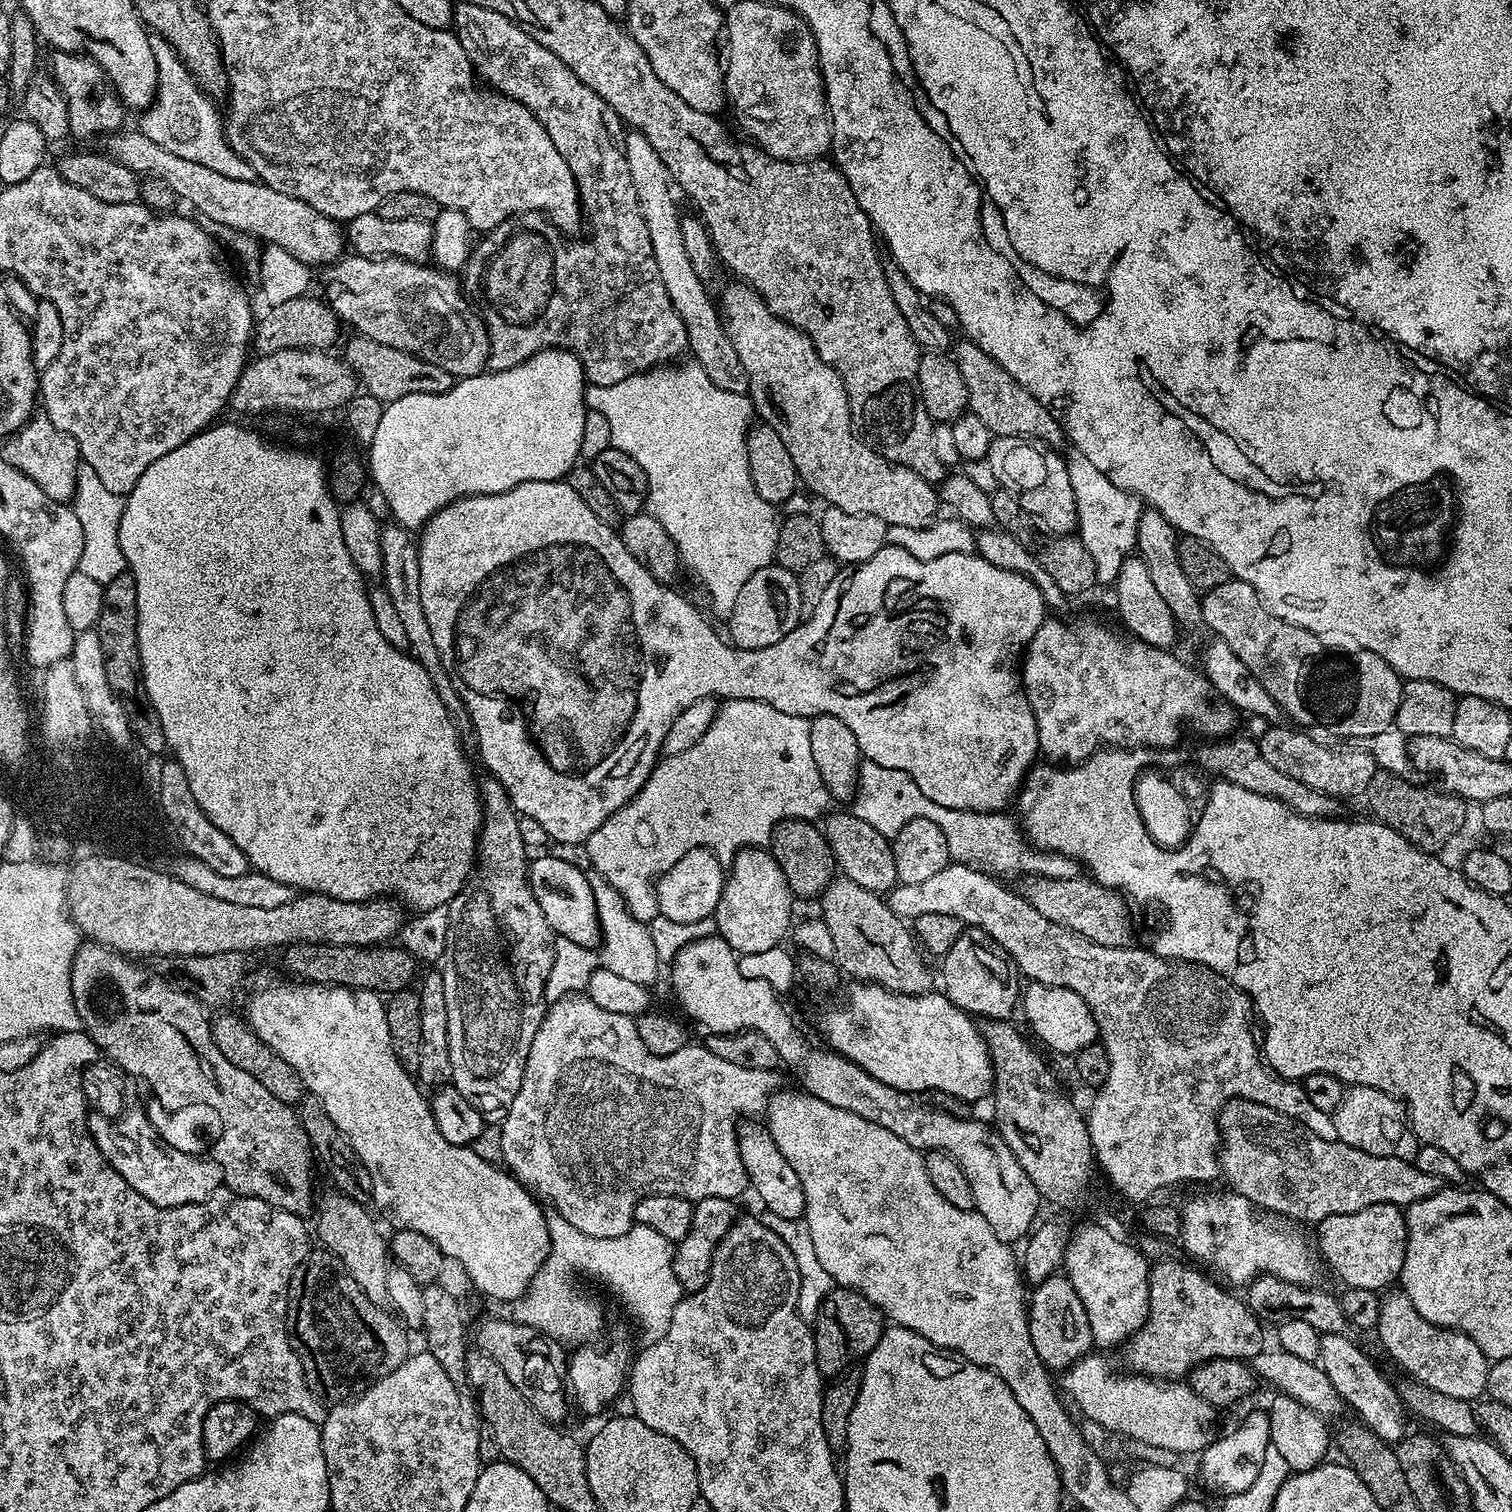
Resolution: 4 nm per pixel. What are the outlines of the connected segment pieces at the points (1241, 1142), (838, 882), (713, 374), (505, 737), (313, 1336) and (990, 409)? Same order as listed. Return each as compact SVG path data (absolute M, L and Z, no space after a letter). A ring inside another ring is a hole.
M1229 1100L1218 1113L1218 1129L1218 1168L1228 1179L1227 1187L1239 1196L1245 1196L1257 1209L1265 1208L1292 1220L1319 1222L1334 1214L1354 1214L1358 1210L1366 1210L1366 1206L1379 1204L1407 1206L1422 1198L1430 1198L1442 1187L1442 1182L1434 1178L1434 1174L1422 1174L1413 1161L1371 1156L1339 1140L1323 1140L1270 1106L1249 1100Z
M837 875L824 887L818 903L826 930L834 937L835 963L841 973L849 972L857 981L877 984L907 996L923 996L933 987L932 972L924 965L925 957L913 931L892 913L881 893L866 890L866 886Z
M635 130L625 131L622 147L626 166L630 170L630 183L634 186L636 205L642 214L642 222L646 222L646 234L650 238L650 246L654 250L654 262L658 262L658 274L662 274L662 286L670 294L670 302L682 318L686 326L688 352L702 370L706 370L706 378L714 386L731 392L747 393L748 371L742 366L742 358L738 358L738 350L730 342L724 332L724 325L719 311L708 305L708 296L704 293L705 285L690 266L690 258L686 258L680 233L681 213L676 213L676 200L671 196L673 185L666 170L666 162L658 158L654 146L650 146L650 138Z
M535 480L534 482L522 482L518 486L514 486L505 492L498 494L486 494L485 496L465 496L456 501L455 504L447 504L441 512L436 512L428 519L428 523L424 525L418 536L418 578L422 588L422 610L426 610L426 622L430 622L430 634L434 634L434 646L438 646L438 658L442 658L442 666L446 670L446 674L454 682L454 686L458 690L458 694L462 698L462 702L468 711L468 719L471 727L476 727L476 744L480 747L480 756L484 759L484 764L489 768L491 775L506 790L506 794L510 798L512 807L516 809L520 816L529 816L534 818L534 822L538 822L538 826L542 826L542 830L546 830L549 841L558 843L576 843L583 844L590 838L590 834L594 834L594 830L598 830L598 826L602 826L602 822L606 822L606 818L610 818L610 814L614 814L622 805L628 804L642 790L642 786L650 778L653 768L656 767L662 756L664 747L664 739L666 738L666 730L670 730L670 726L674 722L674 718L678 718L678 714L682 714L682 710L686 710L690 706L694 706L694 702L699 700L711 700L719 698L721 701L726 700L757 700L763 704L774 706L774 710L782 710L782 714L794 714L811 718L814 716L833 716L846 722L846 726L850 726L850 730L854 730L854 738L858 738L858 746L860 747L860 755L864 760L874 762L878 766L886 766L890 770L898 770L904 772L916 783L918 790L922 790L922 794L926 794L926 798L930 798L930 802L938 802L938 806L946 806L950 810L962 810L963 812L1004 812L1007 804L1017 799L1020 786L1024 782L1024 777L1038 760L1040 752L1040 743L1038 742L1038 726L1034 718L1034 710L1030 706L1030 702L1024 693L1022 683L1022 657L1028 647L1028 644L1034 638L1034 634L1038 634L1038 626L1042 626L1046 619L1046 605L1044 596L1038 590L1038 586L1034 582L1030 582L1030 578L1026 578L1017 572L1010 570L1002 570L1002 566L994 566L990 562L986 562L979 554L968 553L948 553L942 557L934 558L932 561L920 561L914 558L914 555L908 553L906 549L900 548L898 545L885 543L883 548L878 550L878 554L874 554L874 558L870 558L866 562L849 567L847 570L841 571L837 575L834 582L830 582L830 586L826 586L826 594L822 594L820 601L815 604L811 612L807 613L801 619L799 626L794 630L790 630L790 634L786 634L782 638L778 638L778 642L774 642L774 646L762 646L758 650L746 650L745 648L737 648L733 646L723 635L720 636L712 629L712 624L687 600L684 596L679 596L667 583L656 580L650 574L650 570L646 570L642 566L642 562L638 562L638 558L634 558L634 554L630 554L630 550L626 550L626 546L620 540L619 531L613 525L598 522L598 518L590 511L590 506L586 506L586 502L582 502L582 498L578 498L578 494L574 494L574 490L570 490L570 486L564 480Z
M327 1250L319 1251L309 1251L308 1259L302 1265L304 1285L300 1288L300 1305L297 1308L295 1305L294 1308L290 1335L292 1348L302 1362L302 1370L310 1390L325 1401L340 1402L349 1395L348 1387L351 1386L355 1376L379 1378L390 1374L390 1370L394 1370L403 1360L407 1360L410 1355L409 1333L395 1315L383 1312L383 1307L376 1305L366 1296L335 1254Z
M962 340L959 345L957 343L954 359L966 384L969 411L981 418L995 437L1025 436L1028 439L1039 440L1051 448L1061 447L1060 444L1065 443L1066 437L1060 423L977 344L969 340Z

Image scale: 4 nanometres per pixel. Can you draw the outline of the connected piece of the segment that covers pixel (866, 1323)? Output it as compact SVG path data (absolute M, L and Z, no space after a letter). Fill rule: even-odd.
M836 1286L826 1294L826 1298L822 1298L822 1306L818 1306L818 1314L815 1320L811 1321L810 1327L816 1347L816 1361L820 1375L825 1378L835 1378L851 1365L848 1363L856 1355L863 1358L868 1355L870 1350L874 1350L874 1346L878 1344L878 1338L884 1333L886 1317L878 1310L878 1306L874 1306L874 1302L870 1302L860 1292Z

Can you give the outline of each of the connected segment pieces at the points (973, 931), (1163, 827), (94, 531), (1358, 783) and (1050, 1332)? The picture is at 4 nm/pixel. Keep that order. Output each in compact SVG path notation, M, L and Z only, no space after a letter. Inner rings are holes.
M965 927L964 933L950 946L950 950L942 958L944 964L944 985L942 991L954 1006L968 1013L973 1018L984 1020L1008 1020L1011 1017L1012 1007L1017 1007L1022 996L1022 977L1015 964L1008 959L1008 953L980 928Z
M1145 747L1146 759L1130 770L1130 803L1145 827L1149 842L1156 842L1158 850L1178 846L1182 838L1192 836L1192 818L1202 812L1188 812L1180 800L1180 784L1170 780L1170 750Z
M81 463L76 495L70 506L78 514L78 522L82 522L82 558L78 569L94 582L105 585L110 583L118 574L126 571L122 546L118 542L118 528L122 522L122 510L125 497L114 494L114 490L106 490L98 474L86 463Z
M1282 724L1271 725L1258 738L1260 753L1266 762L1282 771L1298 782L1310 786L1310 790L1322 790L1322 794L1345 798L1344 796L1363 797L1370 786L1370 778L1378 770L1374 758L1363 747L1344 748L1339 752L1336 748L1327 748L1324 744L1312 740L1309 733L1293 728L1284 728Z
M1063 1274L1051 1276L1049 1280L1043 1280L1031 1289L1028 1325L1034 1330L1037 1348L1053 1348L1060 1352L1061 1369L1071 1368L1081 1356L1089 1355L1093 1351L1092 1331L1086 1318L1086 1310L1082 1306L1082 1298L1078 1298L1074 1286Z

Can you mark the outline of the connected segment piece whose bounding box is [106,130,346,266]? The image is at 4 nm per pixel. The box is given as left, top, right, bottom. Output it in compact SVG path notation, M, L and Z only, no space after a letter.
M143 130L128 131L117 131L109 139L113 140L106 147L107 155L141 177L158 175L170 185L180 202L197 208L205 216L205 221L213 220L224 228L236 228L232 230L249 238L281 247L309 266L334 264L345 255L345 229L326 214L318 214L318 210L306 206L306 202L290 198L290 194L282 194L255 179L226 178L216 170L198 166L198 162L186 162L186 158L178 158L178 154L162 150L158 142L150 142L150 138L146 138Z

